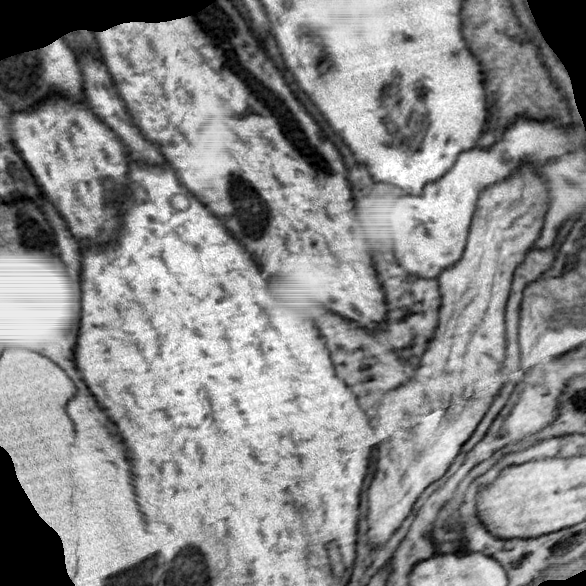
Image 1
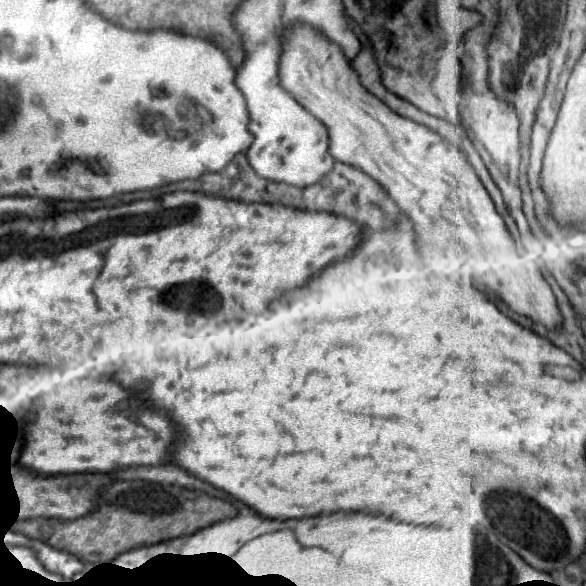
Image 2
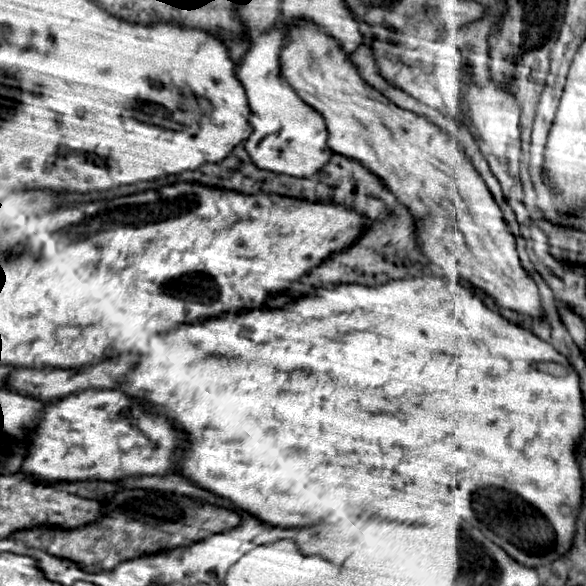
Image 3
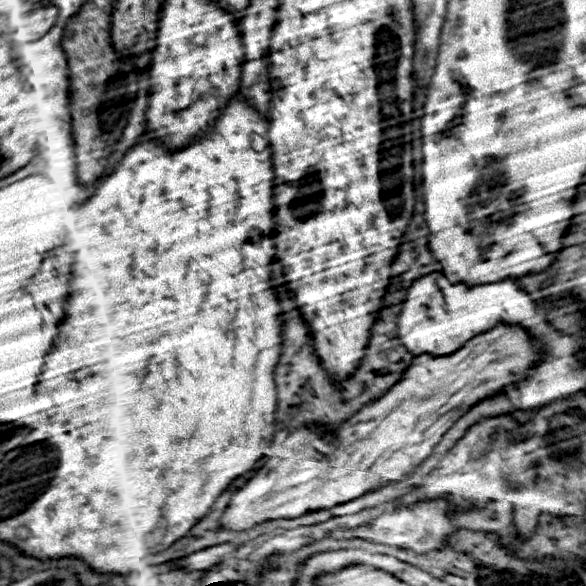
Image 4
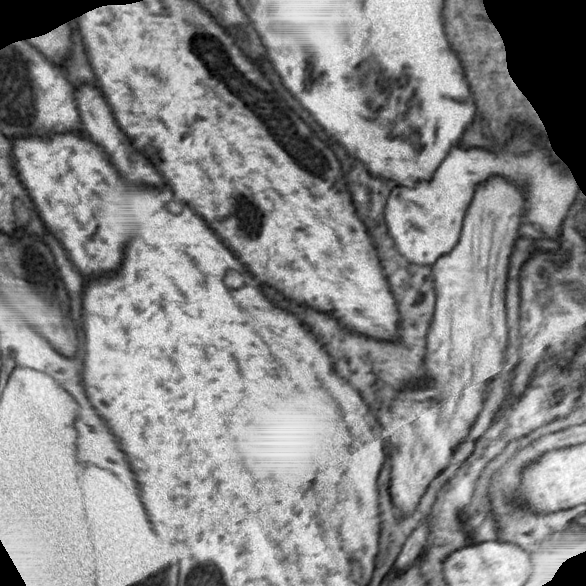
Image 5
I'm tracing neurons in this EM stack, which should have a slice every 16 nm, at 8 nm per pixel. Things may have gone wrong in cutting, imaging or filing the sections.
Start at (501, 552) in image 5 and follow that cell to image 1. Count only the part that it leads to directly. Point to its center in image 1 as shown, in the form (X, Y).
(462, 584)

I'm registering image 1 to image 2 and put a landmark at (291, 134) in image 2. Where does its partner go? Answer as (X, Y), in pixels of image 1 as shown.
(440, 226)

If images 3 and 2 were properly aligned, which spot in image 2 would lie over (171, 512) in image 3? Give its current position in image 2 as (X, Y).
(170, 504)

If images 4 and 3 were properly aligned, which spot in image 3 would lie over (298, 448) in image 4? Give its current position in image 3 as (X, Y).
(444, 248)

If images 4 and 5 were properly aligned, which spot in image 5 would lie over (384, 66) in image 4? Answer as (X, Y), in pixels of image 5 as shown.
(219, 67)

